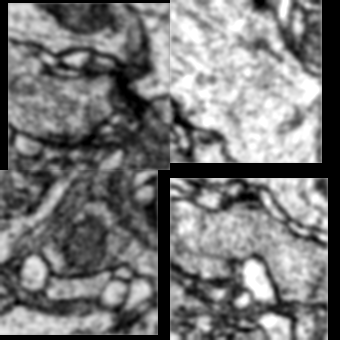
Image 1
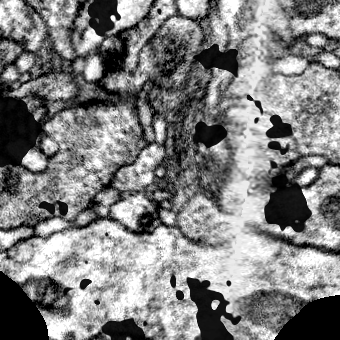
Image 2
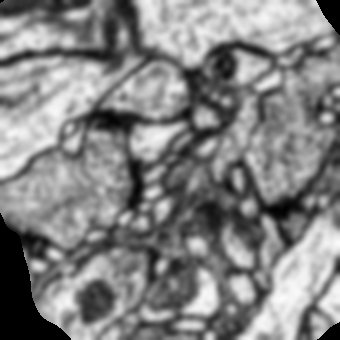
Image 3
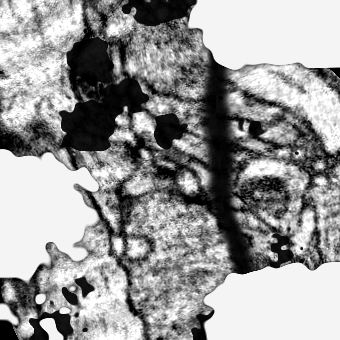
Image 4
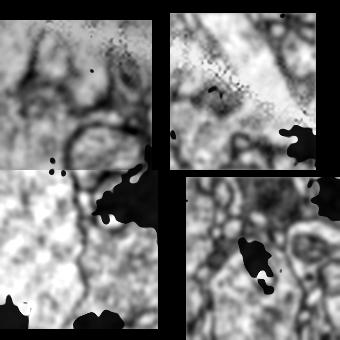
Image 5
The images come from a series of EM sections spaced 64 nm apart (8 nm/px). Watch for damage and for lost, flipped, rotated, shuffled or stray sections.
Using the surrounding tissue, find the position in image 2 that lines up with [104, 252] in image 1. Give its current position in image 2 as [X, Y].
[147, 64]

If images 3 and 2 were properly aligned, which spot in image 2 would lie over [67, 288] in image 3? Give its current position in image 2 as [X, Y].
[331, 26]

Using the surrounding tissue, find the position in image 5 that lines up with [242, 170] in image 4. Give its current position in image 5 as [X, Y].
[302, 227]

